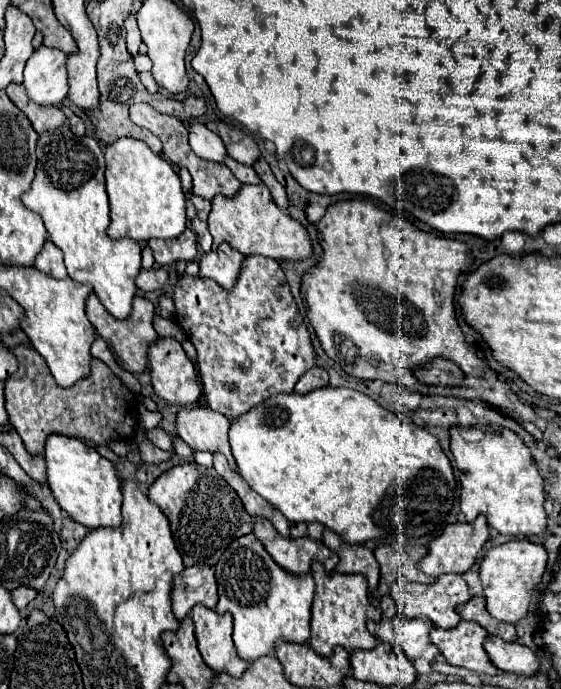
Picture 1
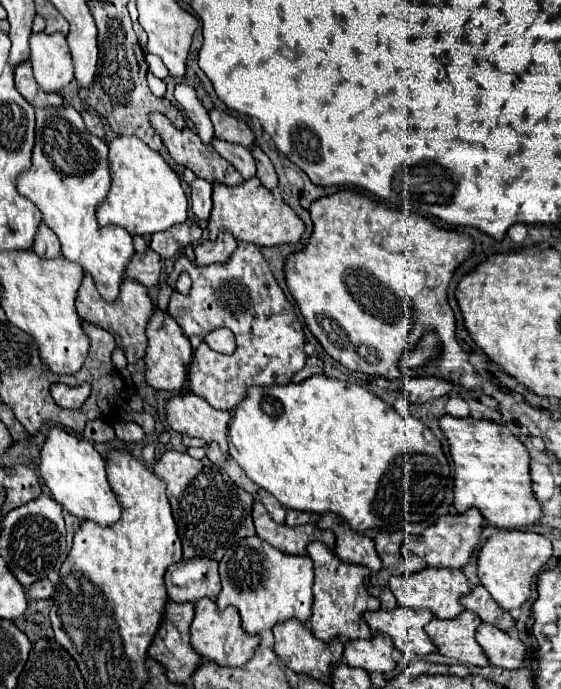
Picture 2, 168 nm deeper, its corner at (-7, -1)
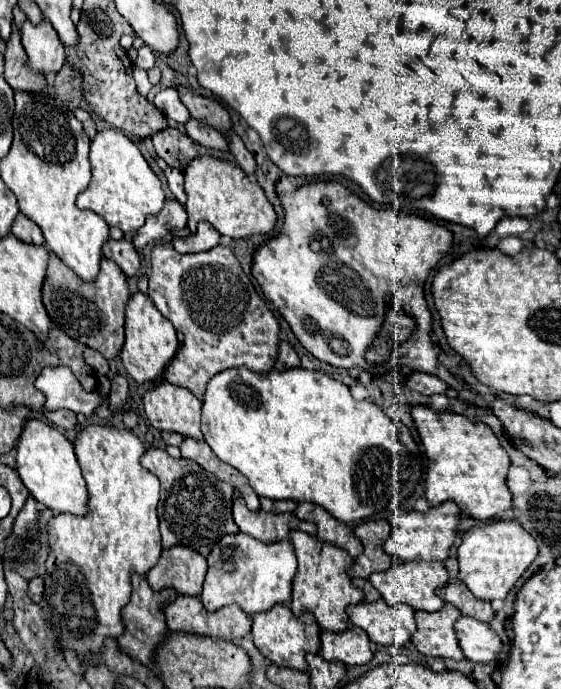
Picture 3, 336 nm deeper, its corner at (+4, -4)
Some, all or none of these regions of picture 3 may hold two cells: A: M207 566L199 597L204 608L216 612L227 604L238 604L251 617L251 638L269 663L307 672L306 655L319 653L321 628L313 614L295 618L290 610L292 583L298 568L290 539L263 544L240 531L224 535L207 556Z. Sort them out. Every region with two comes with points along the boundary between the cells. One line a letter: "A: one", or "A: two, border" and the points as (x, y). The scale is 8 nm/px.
A: two, border (288, 605), (276, 603), (268, 611), (257, 612), (250, 616)

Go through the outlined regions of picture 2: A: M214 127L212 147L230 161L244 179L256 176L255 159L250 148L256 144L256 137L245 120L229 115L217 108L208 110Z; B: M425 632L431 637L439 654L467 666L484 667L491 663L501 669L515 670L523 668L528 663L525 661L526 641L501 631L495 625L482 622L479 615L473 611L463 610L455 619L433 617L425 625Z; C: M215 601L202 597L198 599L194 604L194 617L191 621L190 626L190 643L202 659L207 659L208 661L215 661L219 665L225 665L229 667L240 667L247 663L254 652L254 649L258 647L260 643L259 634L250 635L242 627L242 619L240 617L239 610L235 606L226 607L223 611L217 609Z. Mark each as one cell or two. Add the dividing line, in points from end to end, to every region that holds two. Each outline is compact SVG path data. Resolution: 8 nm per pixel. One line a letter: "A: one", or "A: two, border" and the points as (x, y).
A: two, border (214, 136), (216, 135), (228, 142), (242, 144), (249, 148)
B: two, border (481, 621), (475, 630), (474, 638), (488, 662)
C: one

